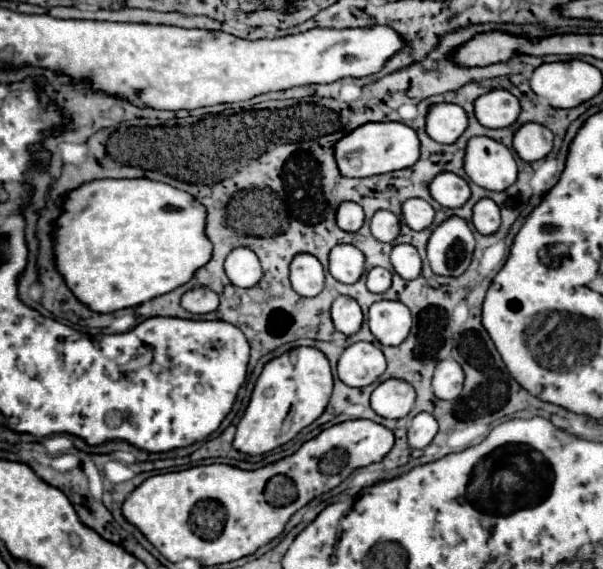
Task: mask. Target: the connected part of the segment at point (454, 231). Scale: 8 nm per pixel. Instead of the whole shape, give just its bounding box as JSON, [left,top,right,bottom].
[427,215,475,277]

